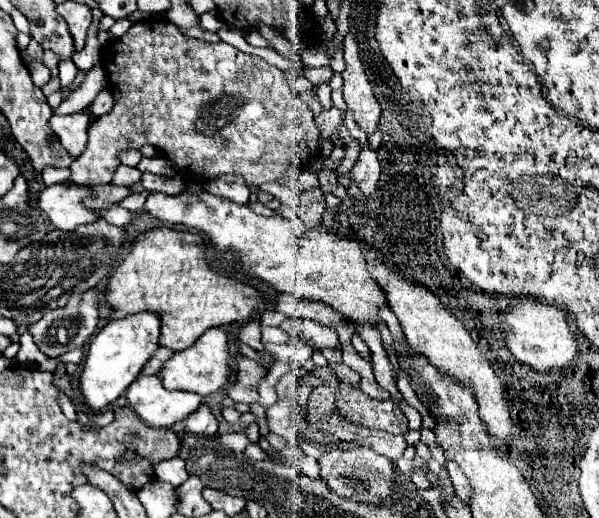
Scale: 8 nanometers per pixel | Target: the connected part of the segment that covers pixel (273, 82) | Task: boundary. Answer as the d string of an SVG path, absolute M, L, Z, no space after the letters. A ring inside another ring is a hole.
M147 18L135 22L123 38L111 40L103 48L101 62L105 62L103 68L107 68L109 74L115 106L111 112L91 122L87 150L69 166L71 180L79 186L109 184L113 170L119 166L119 150L139 150L145 144L155 146L173 164L185 158L191 160L187 170L195 174L205 178L237 174L245 178L247 186L279 182L291 166L291 152L293 158L301 158L303 148L317 150L315 140L309 140L309 132L313 132L313 128L309 128L309 108L293 94L285 72L267 64L263 58L243 54L227 42L207 44L193 40L183 36L173 22Z

